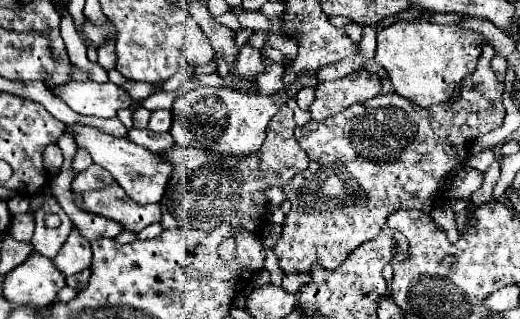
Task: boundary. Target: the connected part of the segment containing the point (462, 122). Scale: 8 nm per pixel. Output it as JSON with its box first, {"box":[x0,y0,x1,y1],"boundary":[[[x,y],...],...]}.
{"box":[275,44,503,274],"boundary":[[[483,44],[481,56],[477,60],[477,70],[463,80],[461,92],[453,102],[421,108],[397,94],[379,94],[367,102],[345,108],[325,122],[307,122],[305,126],[295,128],[295,138],[307,152],[309,166],[303,174],[295,176],[283,188],[293,204],[291,212],[285,218],[283,236],[275,246],[279,266],[285,274],[303,274],[309,272],[311,266],[335,270],[339,266],[339,260],[345,260],[345,256],[351,254],[359,244],[373,240],[379,234],[379,230],[385,226],[385,218],[393,210],[405,208],[421,210],[428,216],[431,214],[435,196],[439,196],[439,190],[447,176],[467,164],[471,142],[479,134],[491,132],[503,124],[503,84],[497,80],[489,66],[489,60],[493,56],[493,46]]]}

